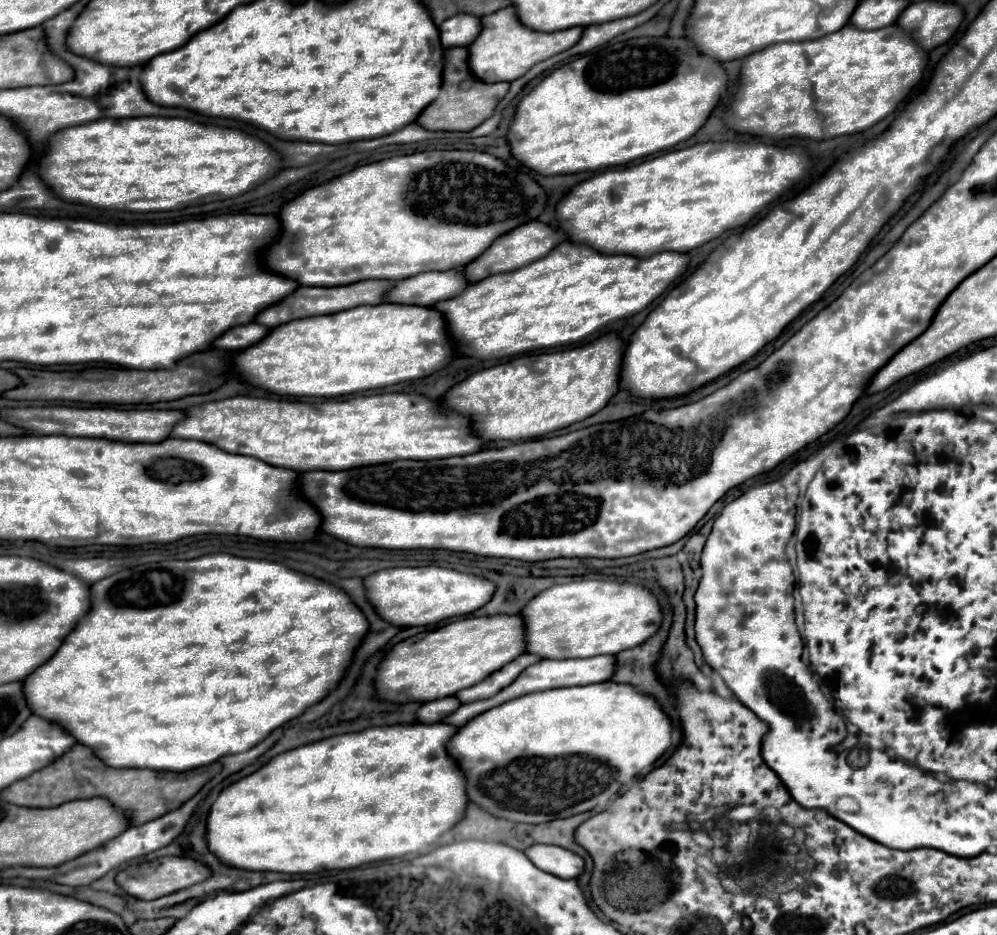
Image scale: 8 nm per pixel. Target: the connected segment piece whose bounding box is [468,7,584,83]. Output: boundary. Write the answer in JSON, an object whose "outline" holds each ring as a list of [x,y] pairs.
{"outline":[[[504,7],[500,11],[494,11],[492,15],[484,15],[480,19],[480,35],[476,41],[468,47],[468,67],[476,79],[484,83],[498,83],[498,81],[514,81],[522,77],[532,65],[558,55],[572,45],[578,43],[582,37],[582,27],[572,27],[564,31],[554,31],[554,33],[542,33],[542,31],[532,31],[524,27],[516,15],[514,7]]]}

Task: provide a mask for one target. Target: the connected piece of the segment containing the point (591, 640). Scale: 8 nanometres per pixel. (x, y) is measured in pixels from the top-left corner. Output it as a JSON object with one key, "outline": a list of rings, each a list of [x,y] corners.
{"outline":[[[578,581],[566,585],[554,585],[526,603],[520,611],[524,623],[524,641],[526,653],[540,655],[540,659],[570,659],[570,657],[594,657],[594,655],[616,655],[624,649],[632,649],[644,643],[660,627],[662,615],[656,599],[650,591],[614,581]]]}

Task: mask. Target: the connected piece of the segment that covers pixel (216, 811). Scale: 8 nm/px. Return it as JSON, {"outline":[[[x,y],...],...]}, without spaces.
{"outline":[[[410,723],[410,725],[392,725],[392,727],[370,727],[360,733],[346,733],[328,737],[322,741],[314,741],[296,749],[290,749],[286,753],[280,753],[272,757],[268,763],[264,763],[258,771],[230,783],[224,787],[218,797],[214,799],[210,807],[210,843],[208,849],[214,853],[224,865],[246,869],[246,871],[274,871],[274,873],[318,873],[318,871],[330,871],[330,869],[354,869],[360,865],[404,857],[408,853],[426,853],[444,833],[448,833],[462,817],[468,805],[466,791],[464,791],[464,775],[458,771],[456,763],[446,753],[446,741],[456,731],[456,727],[450,727],[446,723],[434,723],[434,725],[422,725],[422,723]]]}

